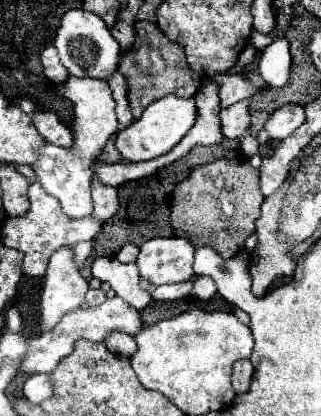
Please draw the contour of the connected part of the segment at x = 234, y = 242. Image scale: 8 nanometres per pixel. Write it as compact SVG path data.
M222 158L196 166L192 174L176 186L170 206L170 224L176 236L190 240L194 248L208 246L222 258L232 258L236 252L244 250L244 240L254 232L262 202L264 196L258 186L258 170L250 166L248 158Z

